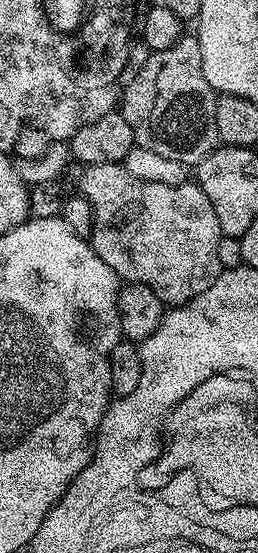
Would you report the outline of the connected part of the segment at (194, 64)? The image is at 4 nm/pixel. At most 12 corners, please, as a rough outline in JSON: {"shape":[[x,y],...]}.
{"shape":[[185,33],[121,91],[138,146],[188,165],[219,143],[217,92]]}

